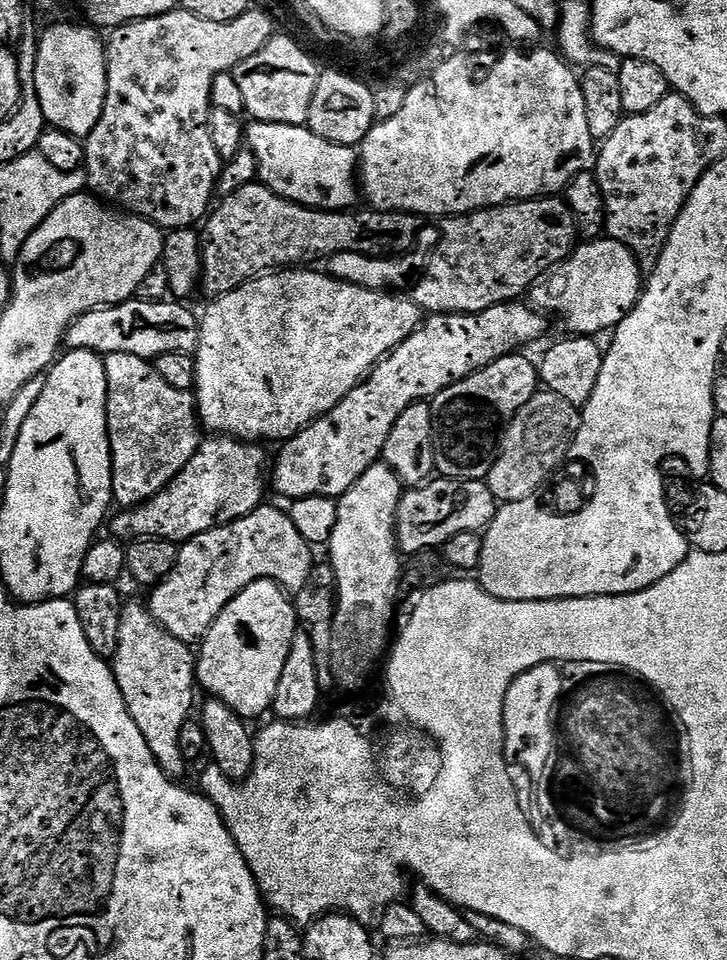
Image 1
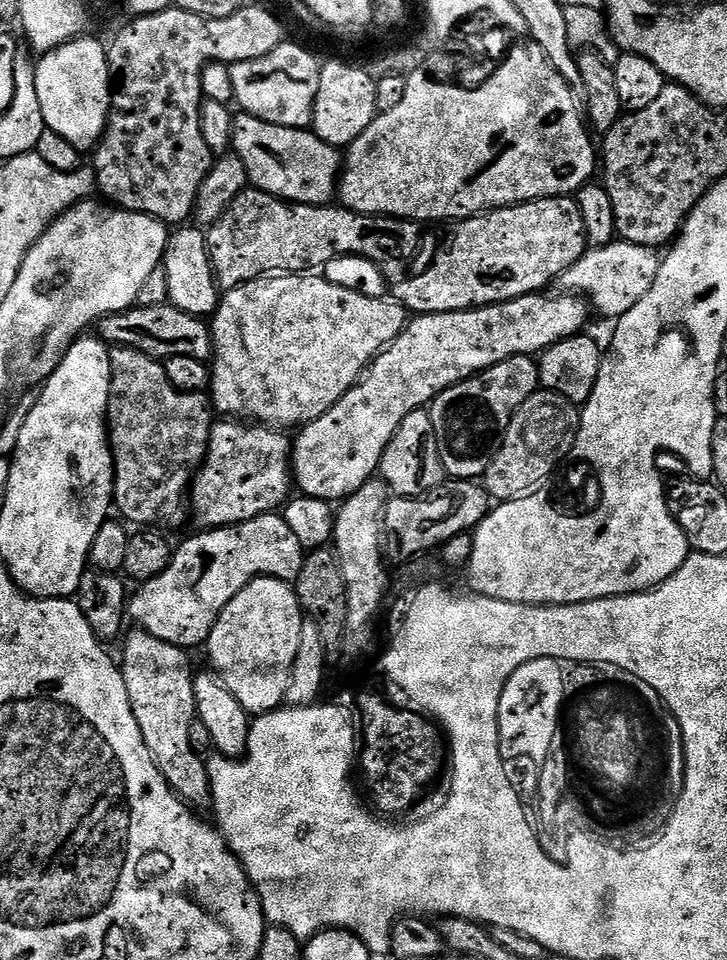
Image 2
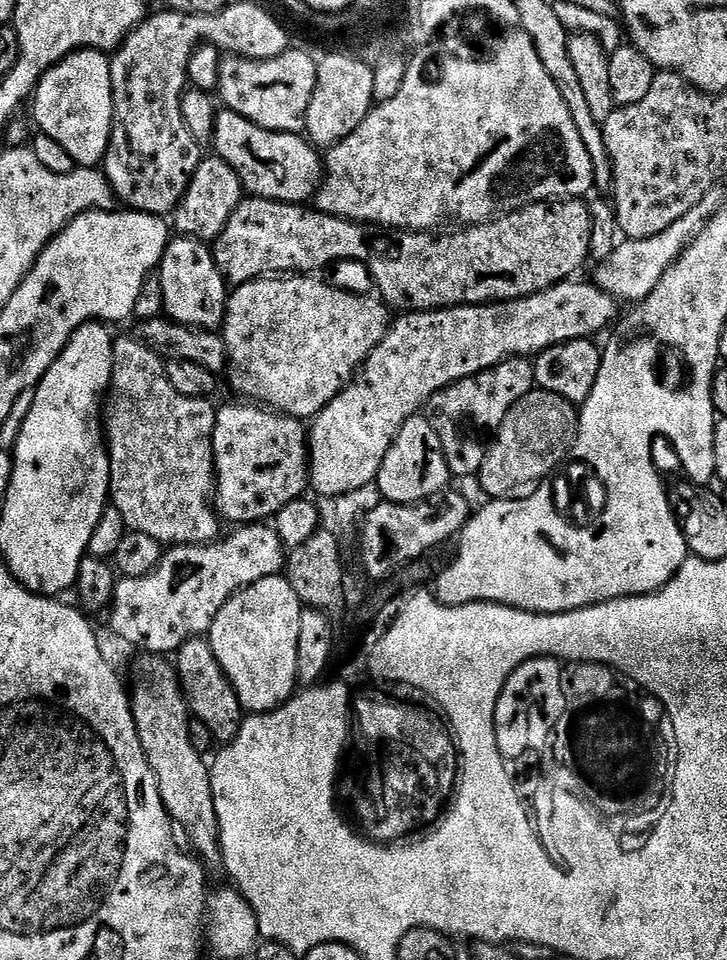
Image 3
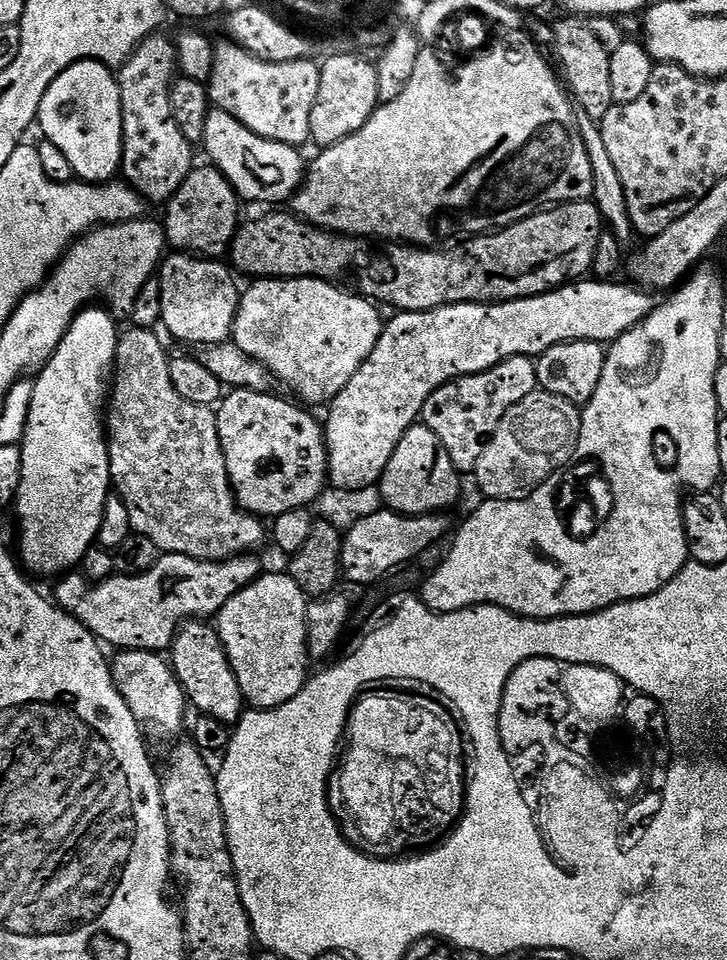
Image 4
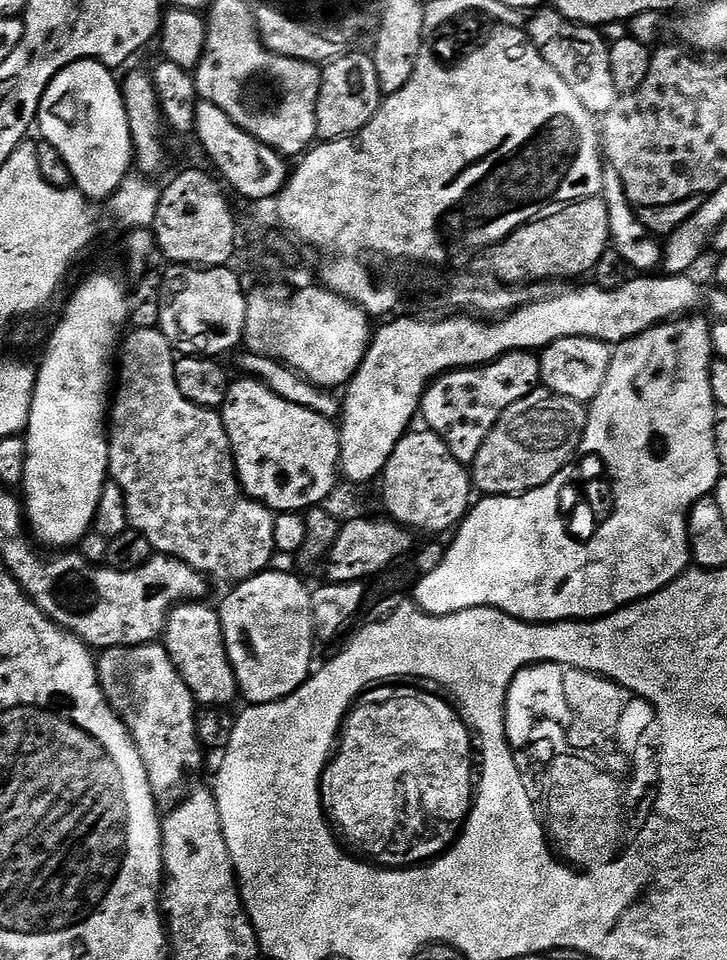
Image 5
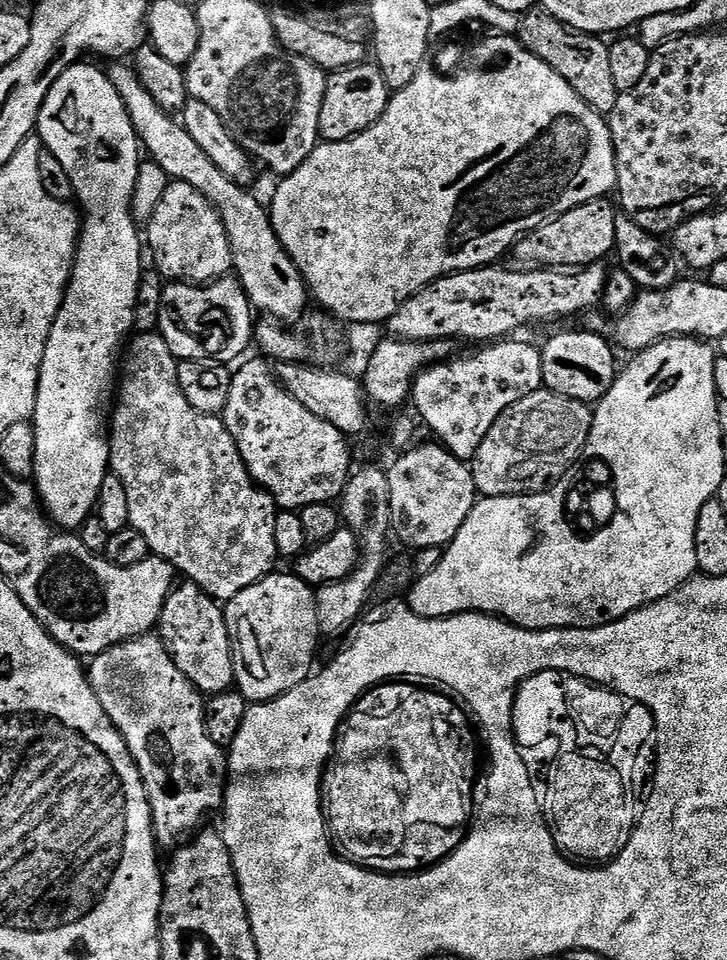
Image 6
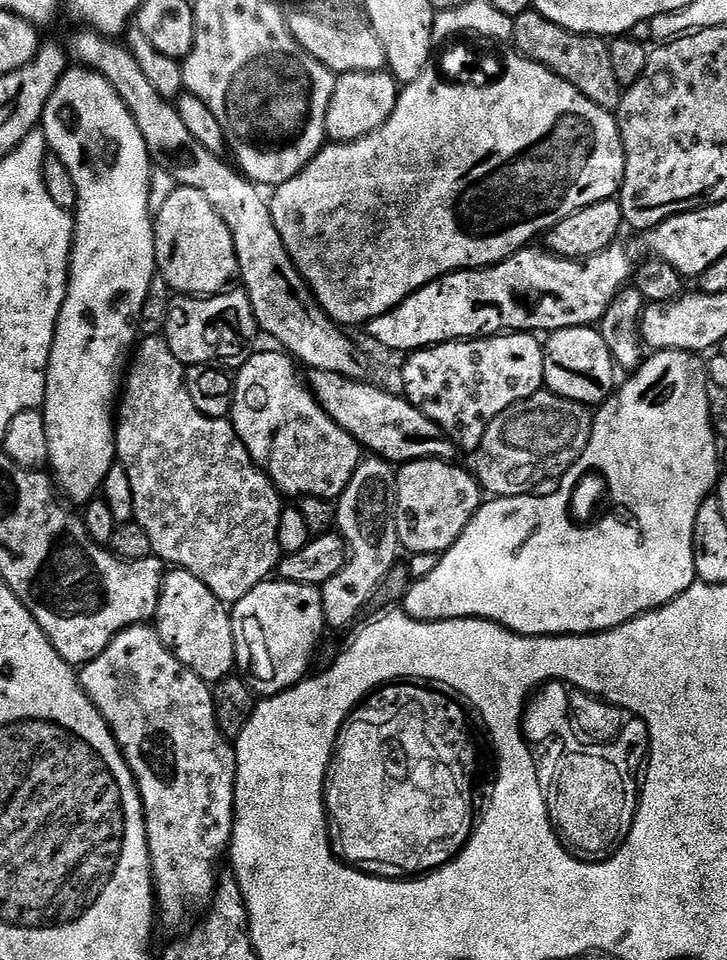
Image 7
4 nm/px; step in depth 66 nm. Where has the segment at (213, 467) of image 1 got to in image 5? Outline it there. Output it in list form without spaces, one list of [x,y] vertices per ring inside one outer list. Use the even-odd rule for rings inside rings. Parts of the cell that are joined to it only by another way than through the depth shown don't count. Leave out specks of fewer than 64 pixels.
[[[239,379],[228,385],[222,415],[236,473],[246,495],[265,504],[273,514],[304,514],[309,508],[323,505],[341,475],[337,425],[314,410],[278,398],[261,380]]]

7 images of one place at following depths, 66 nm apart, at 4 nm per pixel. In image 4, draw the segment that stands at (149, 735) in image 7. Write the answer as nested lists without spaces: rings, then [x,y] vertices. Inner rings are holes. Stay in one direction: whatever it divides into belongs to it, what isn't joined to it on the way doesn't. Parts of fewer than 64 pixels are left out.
[[[137,648],[120,650],[115,655],[110,660],[112,681],[126,706],[130,706],[136,721],[156,736],[179,737],[180,727],[183,729],[186,724],[186,697],[184,688],[172,672],[171,663],[161,653]]]

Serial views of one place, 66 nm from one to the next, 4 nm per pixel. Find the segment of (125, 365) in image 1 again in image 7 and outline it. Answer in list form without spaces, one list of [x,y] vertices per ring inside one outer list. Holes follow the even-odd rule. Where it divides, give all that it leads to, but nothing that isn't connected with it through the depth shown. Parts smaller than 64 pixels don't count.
[[[163,335],[144,336],[137,343],[122,385],[122,399],[119,401],[118,415],[115,417],[114,423],[116,425],[116,458],[126,470],[126,474],[130,474],[130,490],[134,490],[134,520],[135,523],[142,526],[142,530],[146,530],[146,534],[150,537],[153,556],[163,560],[165,565],[181,568],[194,574],[194,578],[206,582],[206,586],[210,586],[210,590],[214,590],[217,598],[229,606],[246,598],[246,594],[250,594],[250,590],[254,590],[254,586],[263,584],[277,571],[282,559],[278,542],[282,493],[276,489],[276,483],[252,461],[246,446],[238,438],[231,419],[215,420],[202,414],[202,410],[198,410],[198,406],[194,406],[194,402],[190,398],[190,390],[186,390],[186,366],[177,358],[174,350],[170,350],[168,341],[164,339]]]

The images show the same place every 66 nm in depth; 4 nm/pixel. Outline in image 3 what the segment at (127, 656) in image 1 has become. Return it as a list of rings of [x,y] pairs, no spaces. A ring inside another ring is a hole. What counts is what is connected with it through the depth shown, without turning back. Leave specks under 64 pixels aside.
[[[148,654],[140,664],[140,681],[130,692],[132,717],[138,730],[138,738],[144,747],[146,758],[156,775],[162,800],[177,825],[184,827],[188,840],[197,848],[205,861],[219,861],[222,856],[220,823],[214,804],[212,769],[209,761],[200,757],[192,745],[192,724],[184,689],[171,663],[163,655]]]

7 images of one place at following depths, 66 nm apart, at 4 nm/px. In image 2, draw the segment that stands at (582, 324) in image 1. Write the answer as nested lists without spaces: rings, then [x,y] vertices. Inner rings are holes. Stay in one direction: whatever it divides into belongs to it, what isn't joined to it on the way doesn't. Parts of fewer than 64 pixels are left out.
[[[617,239],[601,248],[589,247],[574,266],[570,266],[559,276],[558,284],[568,294],[582,294],[593,309],[604,316],[619,318],[625,316],[652,289],[660,269],[661,257],[653,249],[629,244]]]

